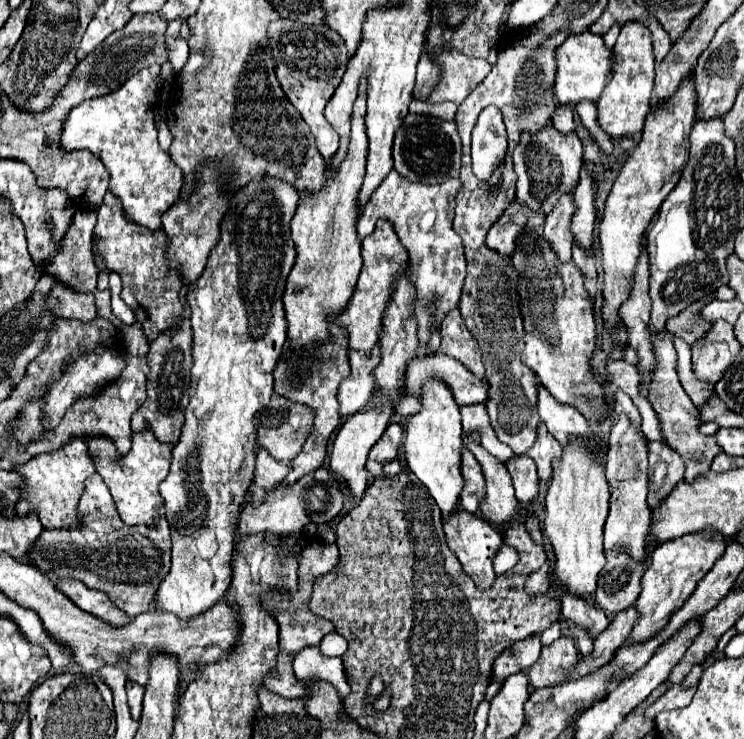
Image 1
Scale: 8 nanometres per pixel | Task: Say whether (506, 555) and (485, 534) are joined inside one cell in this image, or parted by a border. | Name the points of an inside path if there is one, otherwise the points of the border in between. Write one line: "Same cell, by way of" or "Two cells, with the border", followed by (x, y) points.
Two cells, with the border (496, 575), (493, 566), (493, 558), (496, 556), (497, 550), (501, 547), (501, 544), (504, 541)

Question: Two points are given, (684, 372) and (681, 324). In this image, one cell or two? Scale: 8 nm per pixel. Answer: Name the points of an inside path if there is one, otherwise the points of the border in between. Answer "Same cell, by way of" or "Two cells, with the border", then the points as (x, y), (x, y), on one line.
Two cells, with the border (665, 329), (668, 330), (668, 332), (672, 332), (673, 334), (675, 334), (675, 336), (682, 338), (685, 342), (687, 342), (687, 344), (690, 345)

